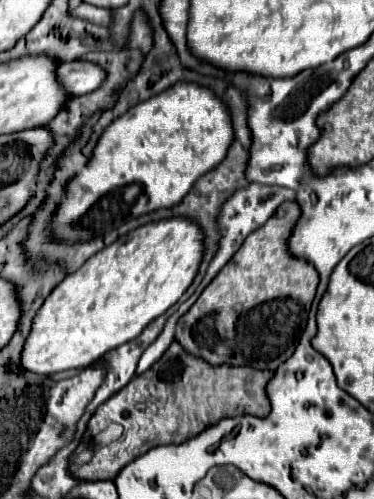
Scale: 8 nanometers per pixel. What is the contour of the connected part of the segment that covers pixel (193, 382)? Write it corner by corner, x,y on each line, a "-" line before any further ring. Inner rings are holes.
174,341
148,371
134,375
126,389
114,393
114,397
96,409
90,423
92,433
106,429
112,421
124,425
124,433
118,441
108,445
94,443
92,459
82,467
74,465
72,455
68,465
70,475
80,481
114,481
122,467
152,447
182,443
224,417
236,417
240,413
266,417
270,413
270,401
266,397
266,383
270,379
272,371
230,365
212,367
206,361
186,353
180,343

